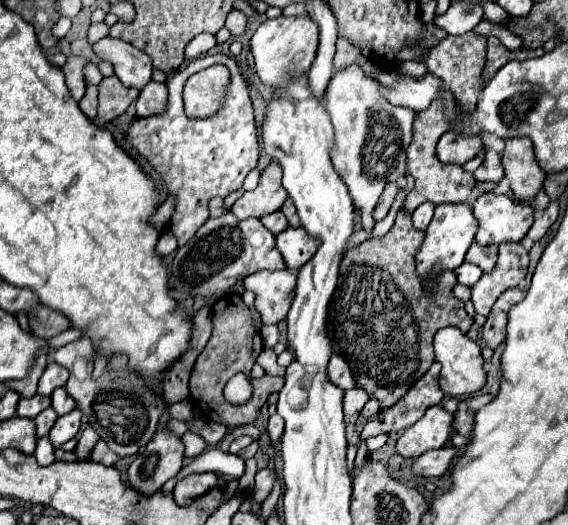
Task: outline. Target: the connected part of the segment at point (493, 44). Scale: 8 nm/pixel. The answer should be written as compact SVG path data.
M488 38L488 60L482 70L482 82L488 82L508 60L524 60L524 58L542 56L542 54L544 54L544 48L508 50L506 46L502 46L502 42L498 38Z

